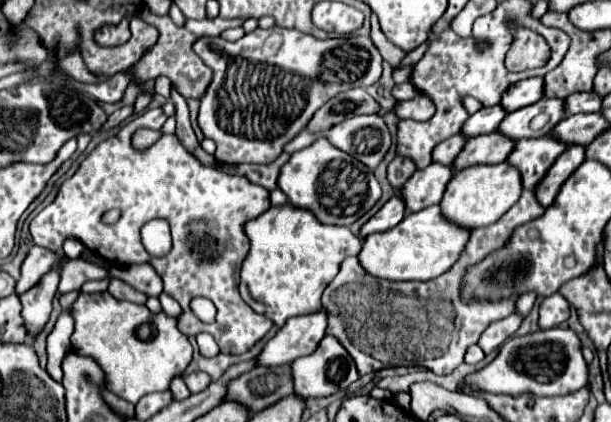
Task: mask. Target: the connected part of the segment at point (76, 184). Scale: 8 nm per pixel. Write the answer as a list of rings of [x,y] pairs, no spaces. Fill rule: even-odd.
[[[147,109],[125,123],[117,135],[101,141],[81,161],[75,175],[63,181],[53,203],[31,221],[31,237],[35,245],[57,253],[61,253],[61,245],[67,237],[75,237],[91,253],[115,265],[151,261],[157,275],[163,279],[165,293],[183,307],[183,315],[177,319],[179,331],[187,337],[207,331],[215,337],[221,353],[241,355],[273,327],[267,317],[249,309],[237,289],[239,269],[249,251],[243,223],[269,209],[269,191],[253,185],[241,175],[229,175],[215,167],[201,165],[183,149],[175,135],[161,135],[143,151],[131,145],[131,137],[137,129],[161,129],[165,119],[167,115],[161,109]],[[111,209],[121,211],[121,215],[129,213],[129,225],[107,225],[103,215]],[[157,217],[171,223],[173,249],[167,257],[153,259],[147,255],[139,231],[147,221]],[[193,297],[207,297],[215,303],[217,317],[213,323],[203,323],[191,313],[189,301]]]

